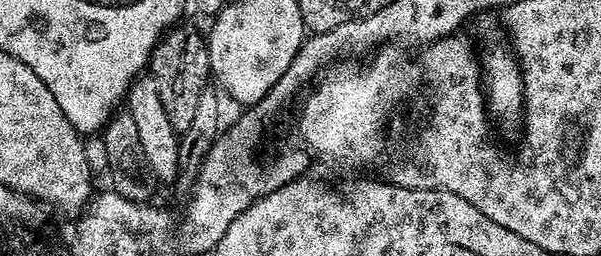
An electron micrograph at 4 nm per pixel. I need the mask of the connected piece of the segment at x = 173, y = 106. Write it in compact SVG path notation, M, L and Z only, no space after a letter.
M184 24L170 27L153 49L149 70L156 80L159 100L162 101L167 120L179 134L186 133L195 117L199 97L208 87L211 78L212 70L206 37Z

